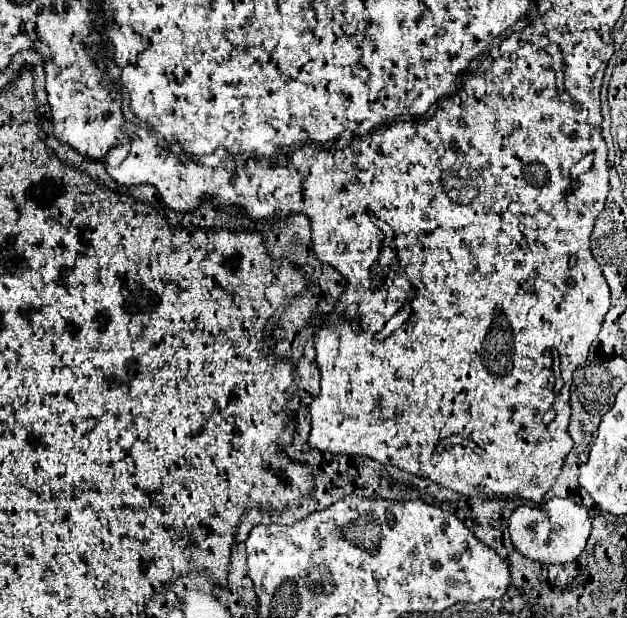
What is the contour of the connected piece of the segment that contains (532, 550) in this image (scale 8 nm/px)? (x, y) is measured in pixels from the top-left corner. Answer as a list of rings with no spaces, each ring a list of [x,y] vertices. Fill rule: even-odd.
[[[552,498],[544,506],[518,506],[510,516],[510,538],[520,554],[540,564],[568,564],[576,560],[590,536],[590,516],[570,498]]]

